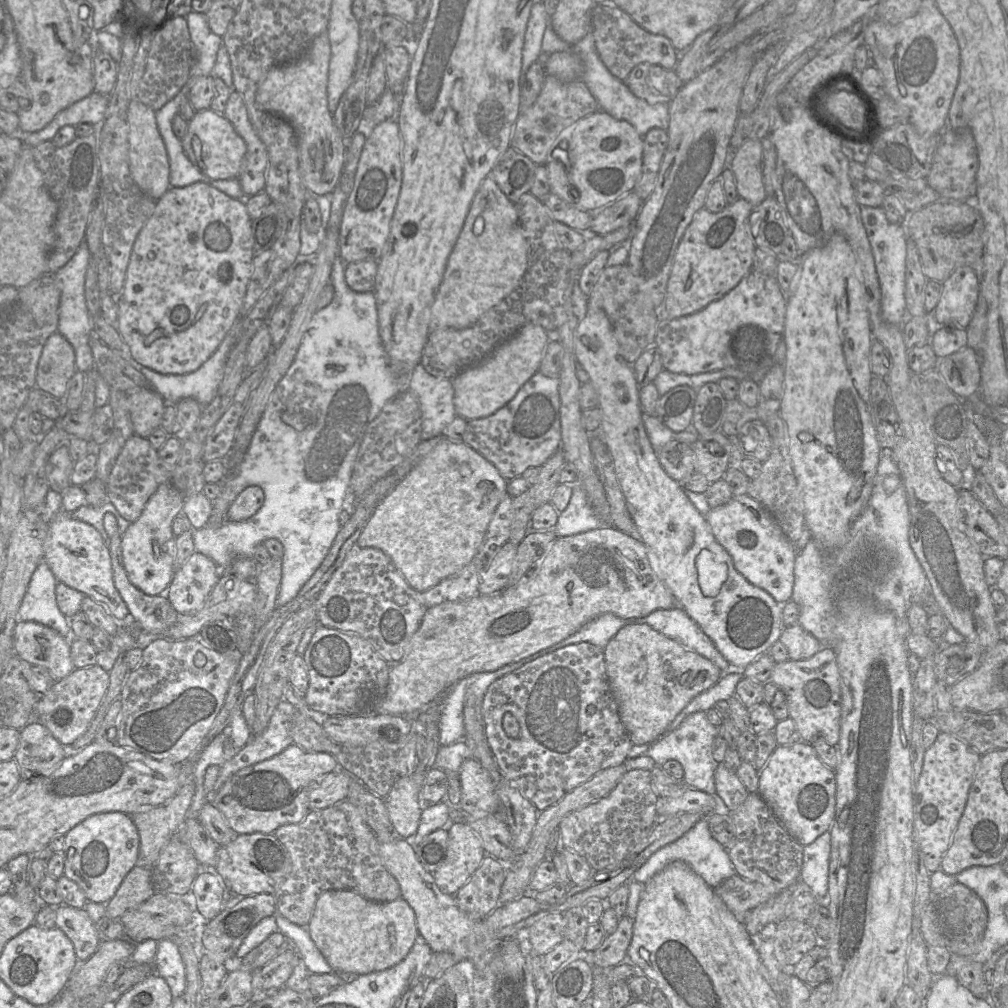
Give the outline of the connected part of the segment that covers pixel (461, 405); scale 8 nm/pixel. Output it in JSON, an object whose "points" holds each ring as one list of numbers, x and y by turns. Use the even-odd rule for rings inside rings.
{"points":[[527,324,483,361,460,372,452,379,457,416,467,421,485,418,505,406,538,371,552,337,553,334,549,334,543,327]]}

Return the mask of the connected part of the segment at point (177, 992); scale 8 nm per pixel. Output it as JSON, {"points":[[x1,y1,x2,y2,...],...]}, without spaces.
{"points":[[165,938,158,941,153,966,154,973,166,980,174,999,184,995,186,988,185,965,179,948,173,940]]}

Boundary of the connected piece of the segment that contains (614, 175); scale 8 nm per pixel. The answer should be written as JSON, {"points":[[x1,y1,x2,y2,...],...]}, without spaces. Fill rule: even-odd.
{"points":[[597,110,578,120,564,129,552,145,551,157,555,148,562,140,568,141,568,158,571,169,567,170,562,162,549,161,545,164,550,185,550,193,556,194,562,200,576,208,595,213,598,209,612,203,625,193,632,191,642,172,643,137,625,120,618,120,603,110]]}

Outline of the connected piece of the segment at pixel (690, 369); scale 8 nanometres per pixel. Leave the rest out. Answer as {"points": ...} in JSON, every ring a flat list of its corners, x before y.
{"points":[[755,269,726,295,710,303,701,311,675,319,661,319,657,324,655,344,664,370,677,374,695,375,735,368,751,375,758,369,769,369,781,341,784,341,784,325,787,296,781,290,776,276,765,275]]}

